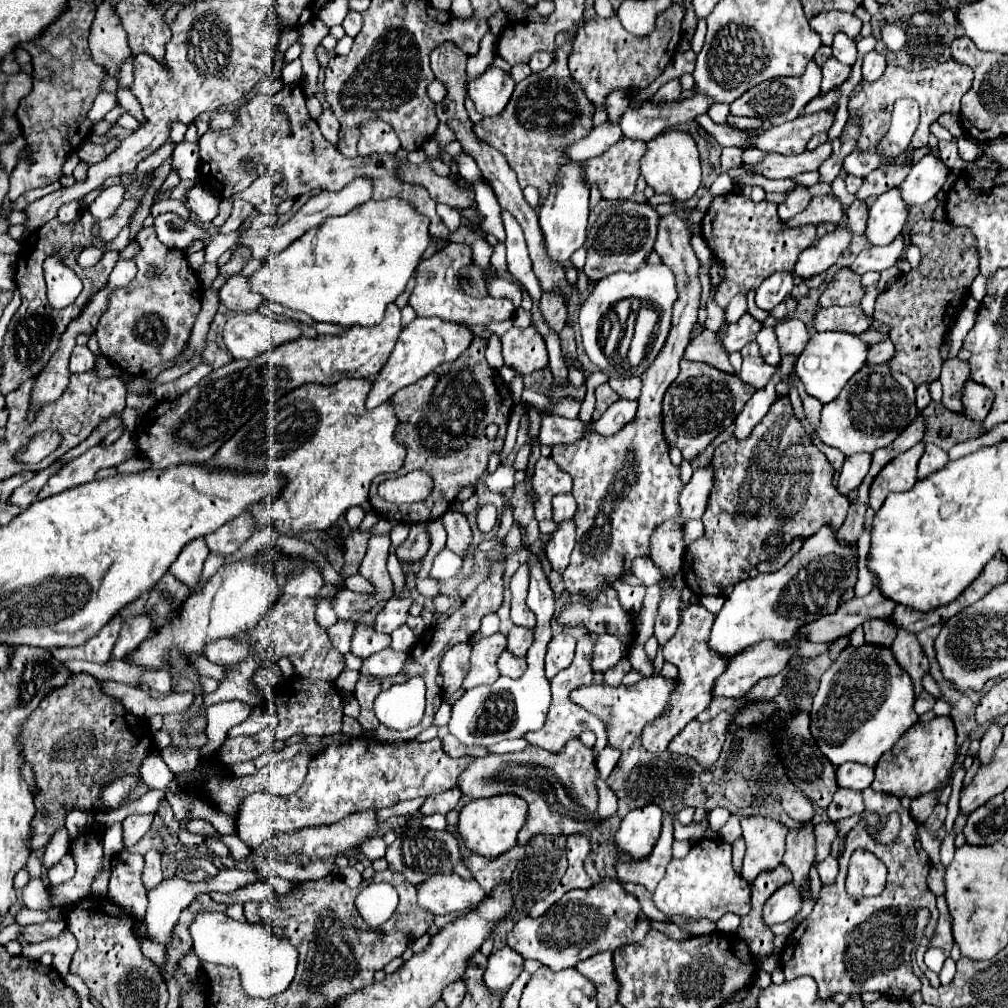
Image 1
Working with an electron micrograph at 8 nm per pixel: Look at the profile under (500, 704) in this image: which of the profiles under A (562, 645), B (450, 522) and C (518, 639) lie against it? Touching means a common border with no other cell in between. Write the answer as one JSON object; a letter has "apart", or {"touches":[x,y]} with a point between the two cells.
{"A":{"touches":[544,660]},"B":"apart","C":{"touches":[530,644]}}

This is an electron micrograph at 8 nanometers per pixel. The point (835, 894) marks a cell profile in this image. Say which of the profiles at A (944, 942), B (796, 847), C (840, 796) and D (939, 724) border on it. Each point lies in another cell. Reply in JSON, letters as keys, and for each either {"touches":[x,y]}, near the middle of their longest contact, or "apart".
{"A":{"touches":[938,912]},"B":{"touches":[805,917]},"C":{"touches":[863,801]},"D":{"touches":[884,792]}}

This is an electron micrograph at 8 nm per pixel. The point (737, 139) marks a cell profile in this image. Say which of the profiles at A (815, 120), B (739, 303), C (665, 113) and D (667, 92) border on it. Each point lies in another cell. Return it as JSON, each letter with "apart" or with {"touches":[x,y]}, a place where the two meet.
{"A":{"touches":[749,140]},"B":"apart","C":{"touches":[701,114]},"D":"apart"}

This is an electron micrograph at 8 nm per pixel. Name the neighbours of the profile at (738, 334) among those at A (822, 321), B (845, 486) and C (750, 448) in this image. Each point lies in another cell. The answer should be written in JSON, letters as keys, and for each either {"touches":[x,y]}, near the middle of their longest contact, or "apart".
{"A":"apart","B":"apart","C":"apart"}

